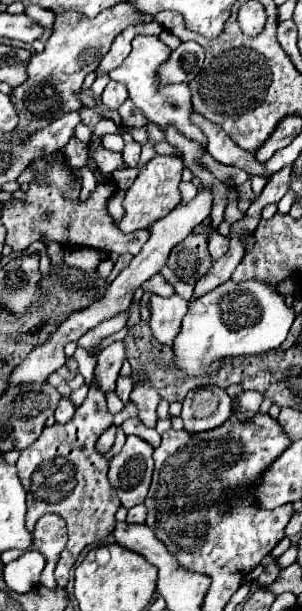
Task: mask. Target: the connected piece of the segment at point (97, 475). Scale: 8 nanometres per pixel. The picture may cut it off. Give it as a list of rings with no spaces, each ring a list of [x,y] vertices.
[[[93,378],[85,402],[77,408],[77,416],[69,424],[53,424],[45,428],[17,460],[17,474],[27,490],[27,529],[33,533],[37,520],[49,512],[59,514],[67,522],[69,544],[61,552],[55,568],[59,588],[67,586],[69,570],[77,562],[81,550],[89,544],[99,544],[105,536],[109,536],[115,524],[115,512],[121,506],[113,486],[107,480],[107,470],[111,458],[121,452],[127,436],[121,432],[121,428],[117,428],[117,438],[111,450],[107,454],[95,450],[95,440],[111,424],[113,416],[107,410],[105,396]]]

